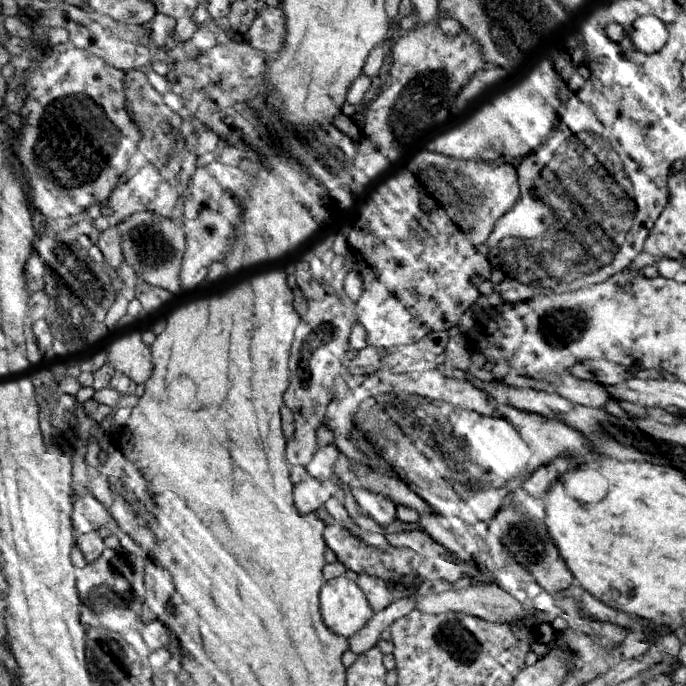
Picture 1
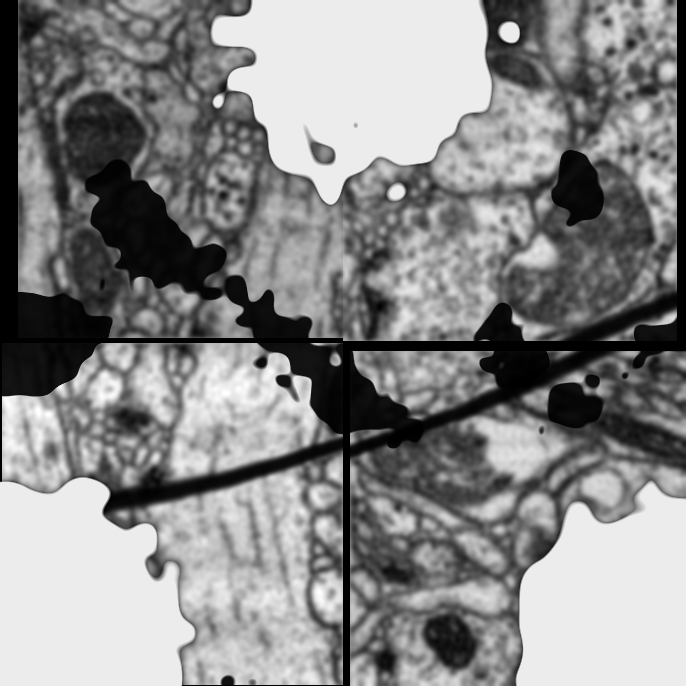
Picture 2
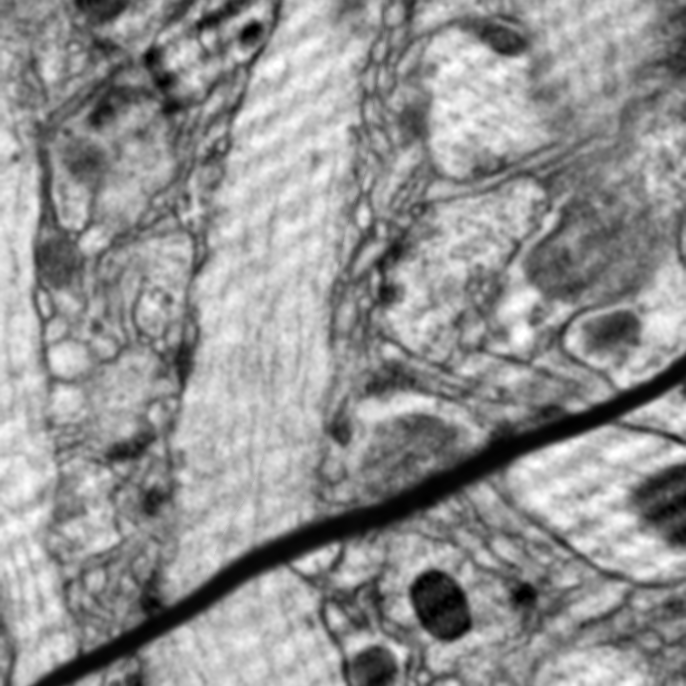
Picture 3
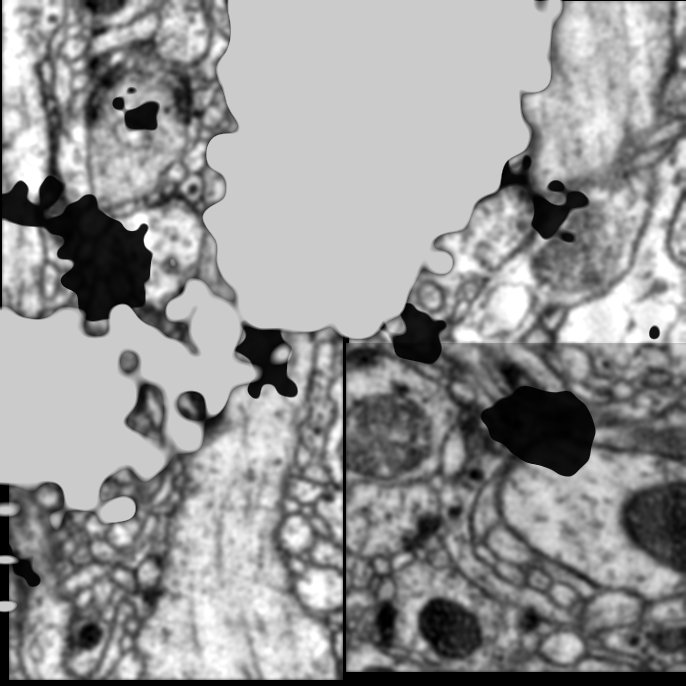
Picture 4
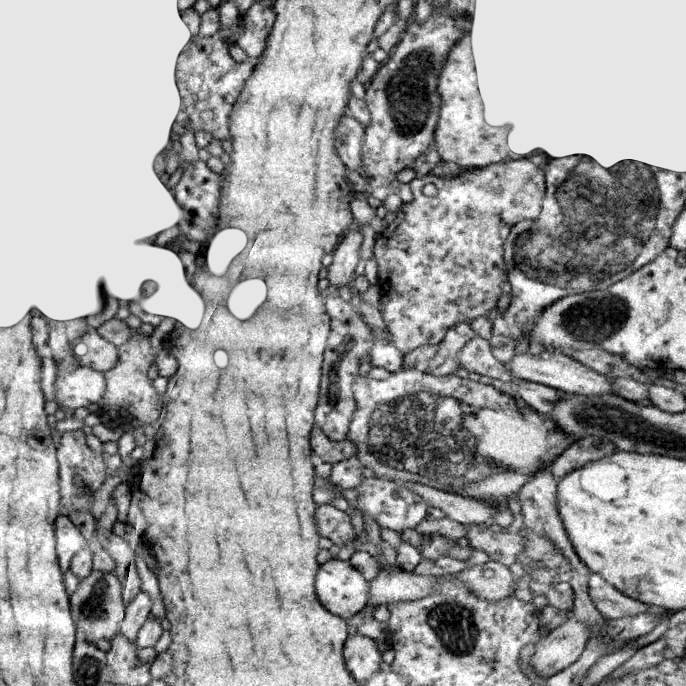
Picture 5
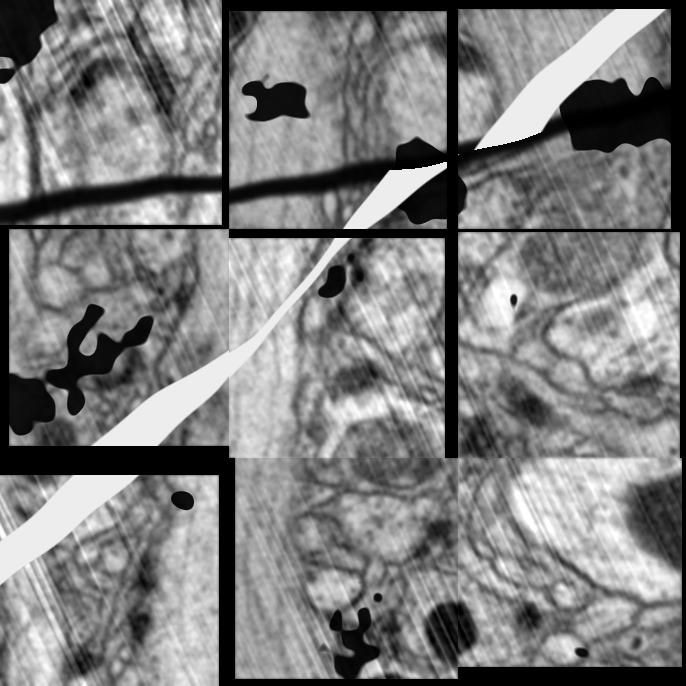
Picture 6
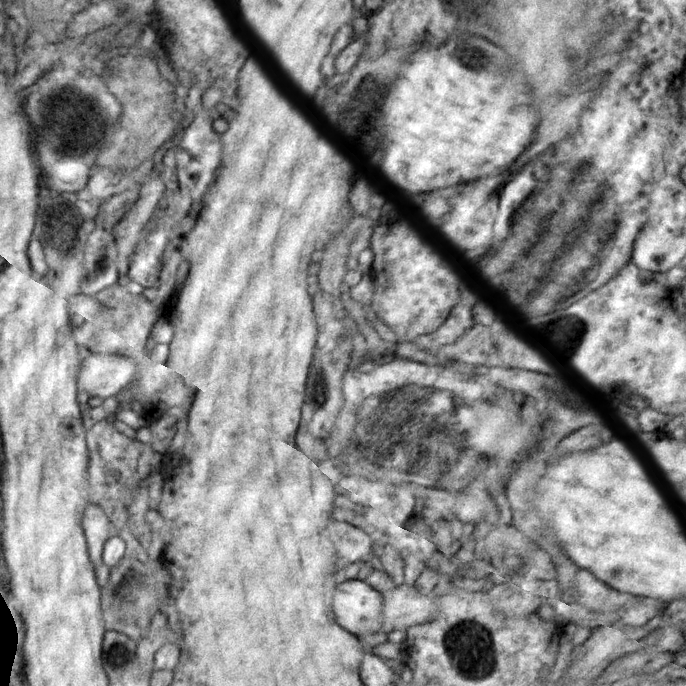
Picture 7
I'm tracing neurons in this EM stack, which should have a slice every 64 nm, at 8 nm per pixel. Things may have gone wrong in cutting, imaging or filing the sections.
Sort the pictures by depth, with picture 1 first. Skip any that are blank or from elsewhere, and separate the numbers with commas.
1, 2, 5, 7, 3, 6, 4

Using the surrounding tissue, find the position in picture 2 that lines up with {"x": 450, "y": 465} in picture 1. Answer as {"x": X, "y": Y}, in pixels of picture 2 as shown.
{"x": 472, "y": 474}

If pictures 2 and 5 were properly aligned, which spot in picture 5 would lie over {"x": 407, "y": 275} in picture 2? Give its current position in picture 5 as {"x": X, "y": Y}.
{"x": 417, "y": 242}

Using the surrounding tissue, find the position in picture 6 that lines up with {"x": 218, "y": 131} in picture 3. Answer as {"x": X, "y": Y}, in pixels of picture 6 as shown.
{"x": 206, "y": 112}

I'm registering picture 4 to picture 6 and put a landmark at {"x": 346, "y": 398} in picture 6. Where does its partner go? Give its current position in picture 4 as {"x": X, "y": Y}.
{"x": 352, "y": 375}

